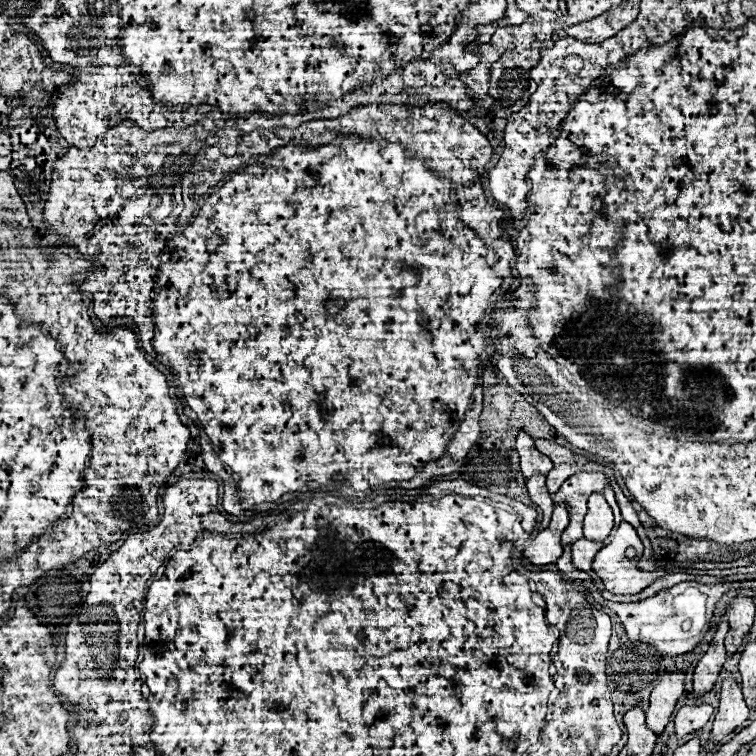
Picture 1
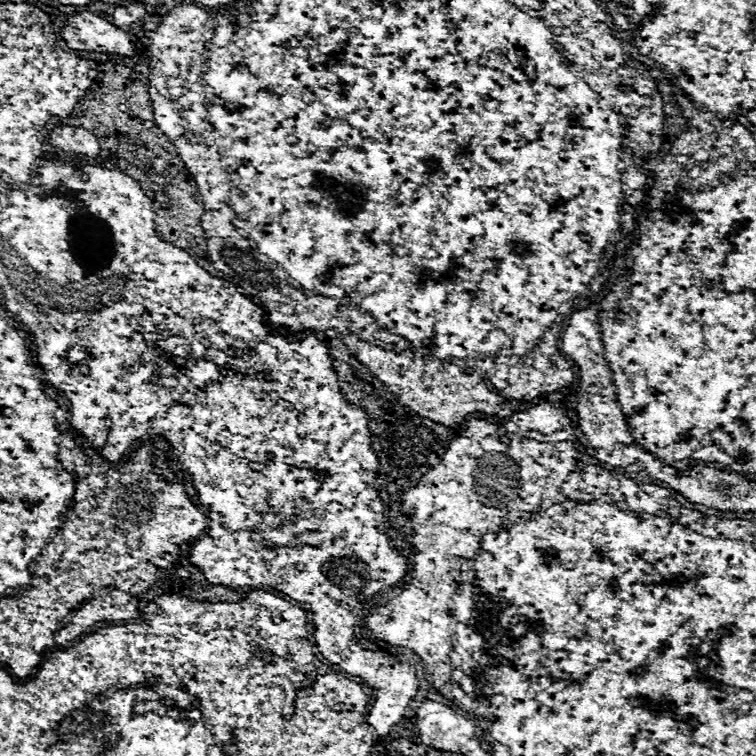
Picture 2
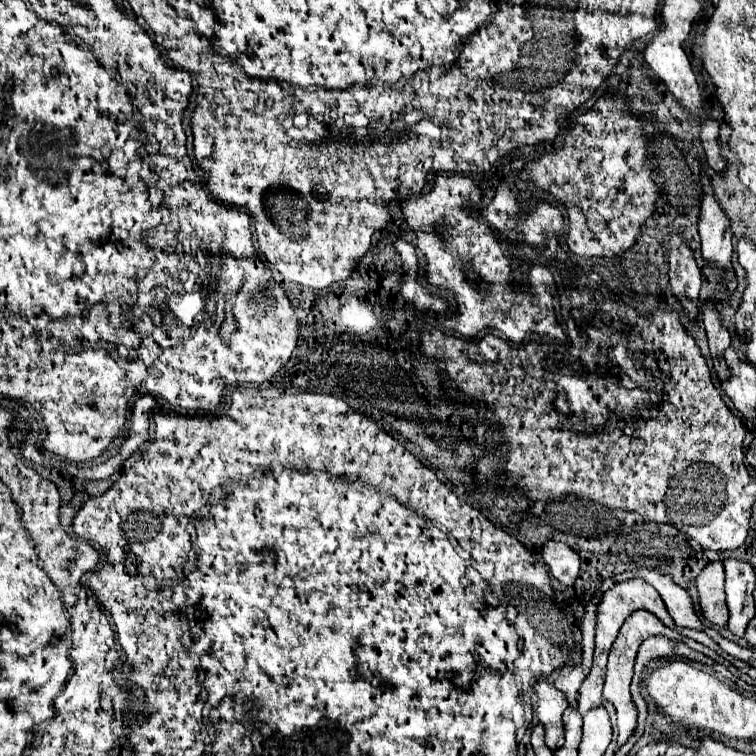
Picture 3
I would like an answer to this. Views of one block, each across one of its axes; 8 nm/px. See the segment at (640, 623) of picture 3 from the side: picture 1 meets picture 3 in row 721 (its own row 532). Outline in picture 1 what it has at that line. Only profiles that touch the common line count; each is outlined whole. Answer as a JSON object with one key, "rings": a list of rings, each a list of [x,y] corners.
{"rings":[[[620,522],[618,524],[618,530],[616,530],[616,536],[612,538],[610,544],[606,544],[594,558],[592,562],[592,570],[598,574],[598,578],[604,582],[606,590],[610,590],[612,594],[620,594],[620,596],[626,596],[626,594],[638,594],[642,592],[650,582],[662,578],[666,574],[666,570],[654,570],[654,572],[642,572],[638,568],[638,560],[642,556],[642,542],[636,534],[636,530],[628,524],[628,522]]]}

